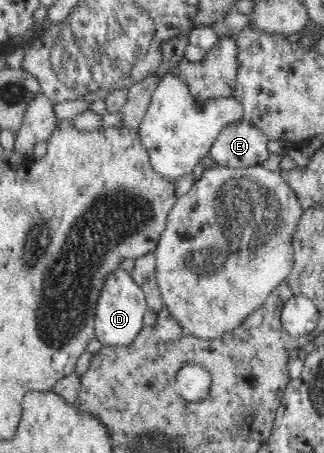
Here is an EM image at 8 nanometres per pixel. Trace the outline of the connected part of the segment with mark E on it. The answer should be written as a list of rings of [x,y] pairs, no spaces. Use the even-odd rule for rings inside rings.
[[[246,120],[231,123],[213,142],[208,155],[219,166],[259,166],[269,157],[266,135]]]

